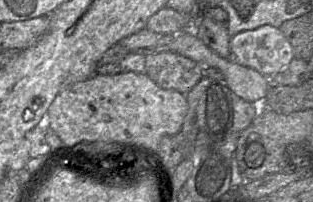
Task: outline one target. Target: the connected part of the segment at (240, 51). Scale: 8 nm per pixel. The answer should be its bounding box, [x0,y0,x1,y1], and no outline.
[230,25,295,78]

